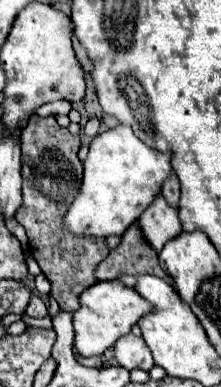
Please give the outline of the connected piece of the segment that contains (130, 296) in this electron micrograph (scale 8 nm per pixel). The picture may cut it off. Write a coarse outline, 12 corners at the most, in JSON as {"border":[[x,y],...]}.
{"border":[[120,280],[80,294],[76,352],[104,354],[150,310]]}

